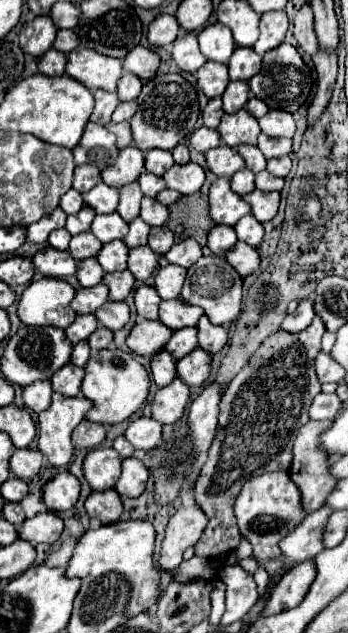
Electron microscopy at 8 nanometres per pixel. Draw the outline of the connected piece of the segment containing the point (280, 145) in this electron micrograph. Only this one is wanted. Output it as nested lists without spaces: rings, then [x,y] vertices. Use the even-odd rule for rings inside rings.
[[[260,135],[258,137],[258,149],[264,153],[266,159],[282,157],[282,155],[290,153],[292,141],[290,139],[274,139],[274,137],[268,137],[268,135]]]

